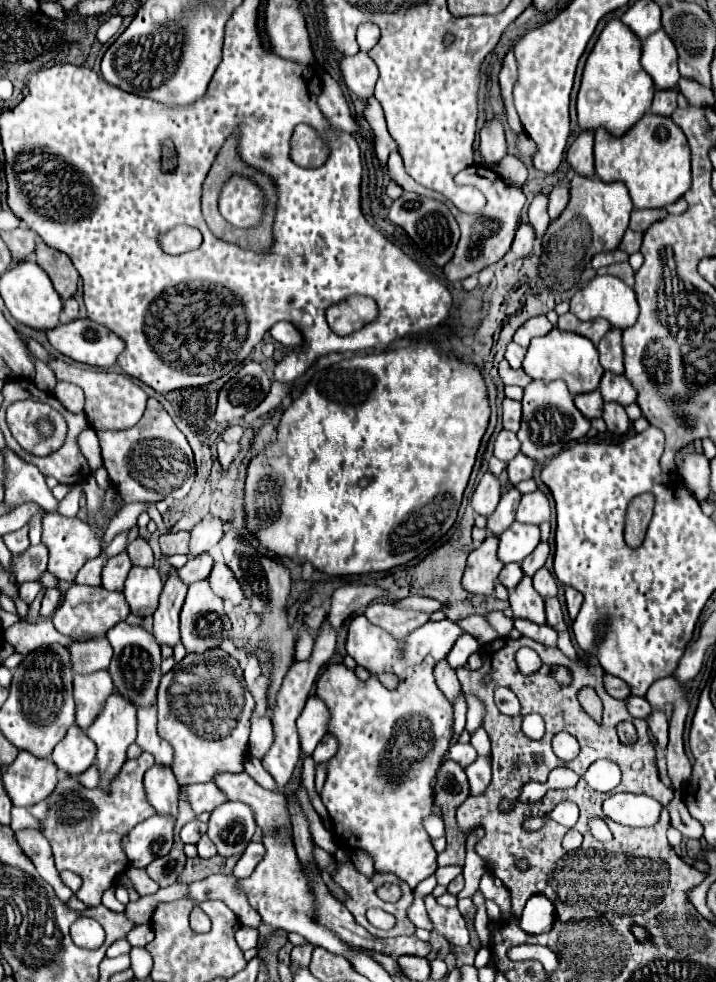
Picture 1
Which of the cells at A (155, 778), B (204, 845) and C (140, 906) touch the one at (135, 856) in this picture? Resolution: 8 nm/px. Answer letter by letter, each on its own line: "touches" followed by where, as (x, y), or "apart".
A: touches (165, 815)
B: apart
C: apart

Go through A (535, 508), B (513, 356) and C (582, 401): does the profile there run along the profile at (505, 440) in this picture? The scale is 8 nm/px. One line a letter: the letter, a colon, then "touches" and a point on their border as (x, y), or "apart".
A: apart
B: apart
C: apart

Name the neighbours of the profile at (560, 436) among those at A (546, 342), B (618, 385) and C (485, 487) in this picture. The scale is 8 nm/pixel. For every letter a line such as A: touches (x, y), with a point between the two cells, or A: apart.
A: touches (557, 379)
B: apart
C: apart

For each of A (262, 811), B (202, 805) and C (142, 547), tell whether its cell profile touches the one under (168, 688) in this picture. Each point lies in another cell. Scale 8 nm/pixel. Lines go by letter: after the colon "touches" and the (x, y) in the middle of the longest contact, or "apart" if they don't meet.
A: touches (226, 771)
B: touches (196, 782)
C: apart

